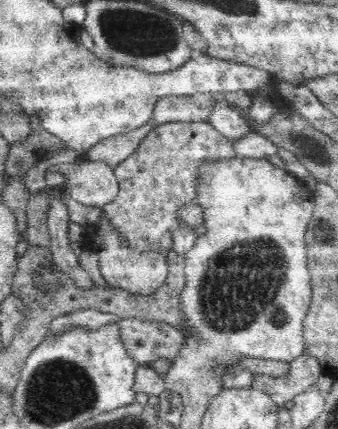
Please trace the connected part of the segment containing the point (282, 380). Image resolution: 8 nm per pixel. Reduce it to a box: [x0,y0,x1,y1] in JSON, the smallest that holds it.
[252,349,322,407]

